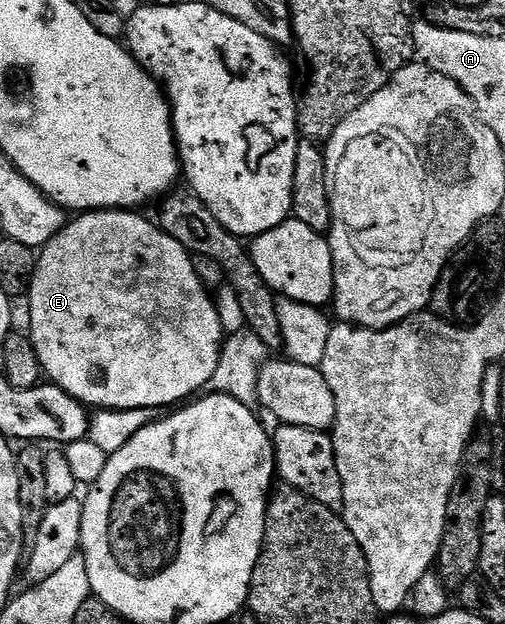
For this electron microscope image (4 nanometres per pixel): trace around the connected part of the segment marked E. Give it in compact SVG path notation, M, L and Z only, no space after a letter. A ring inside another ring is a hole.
M115 209L112 211L88 211L63 226L60 233L52 237L45 247L41 248L34 264L34 276L30 279L28 300L30 299L30 329L28 336L34 344L36 357L41 367L41 374L55 387L64 389L64 393L90 409L123 411L124 409L144 409L157 407L170 409L191 397L197 396L203 389L209 388L210 378L216 373L216 365L220 361L224 330L222 331L222 315L213 303L211 292L196 277L194 260L189 251L180 245L168 233L164 233L157 222L145 219L134 209Z

